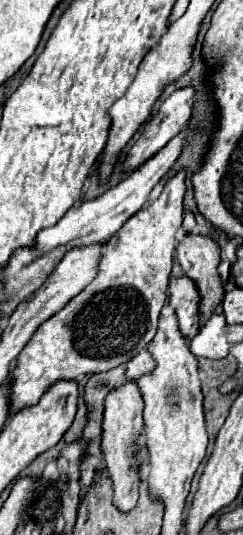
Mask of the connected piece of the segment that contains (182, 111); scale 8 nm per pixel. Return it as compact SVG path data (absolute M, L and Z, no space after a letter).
M192 84L174 90L160 106L158 114L144 126L140 140L128 152L124 168L136 170L146 158L154 156L168 140L172 140L190 120L196 102L196 88Z

